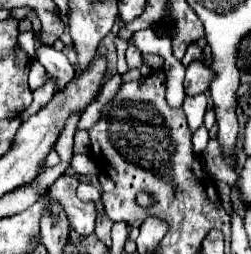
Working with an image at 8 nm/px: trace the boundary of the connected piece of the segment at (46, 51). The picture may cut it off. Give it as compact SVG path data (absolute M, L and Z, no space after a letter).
M35 32L35 48L37 48L37 60L45 66L47 74L55 76L59 82L59 88L65 88L65 84L75 76L73 66L65 58L63 52L57 52L53 46L43 44L41 32Z

